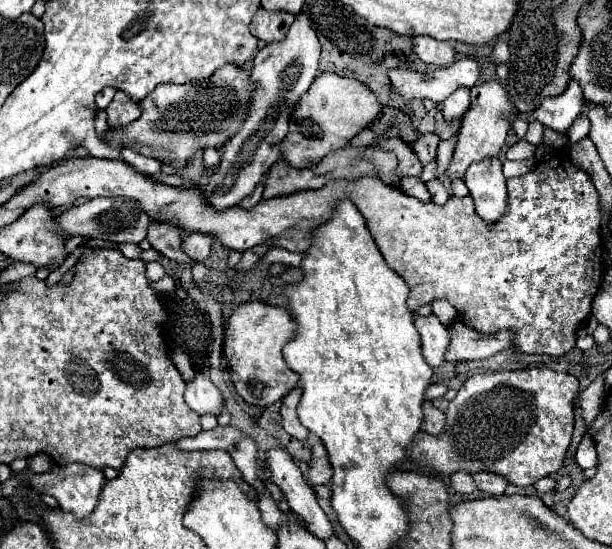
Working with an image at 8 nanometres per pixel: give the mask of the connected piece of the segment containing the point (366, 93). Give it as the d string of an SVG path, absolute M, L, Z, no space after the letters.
M320 73L290 119L290 133L282 143L282 159L298 169L312 167L328 153L344 147L360 131L368 129L378 119L380 111L382 105L376 95L360 81L336 73Z

